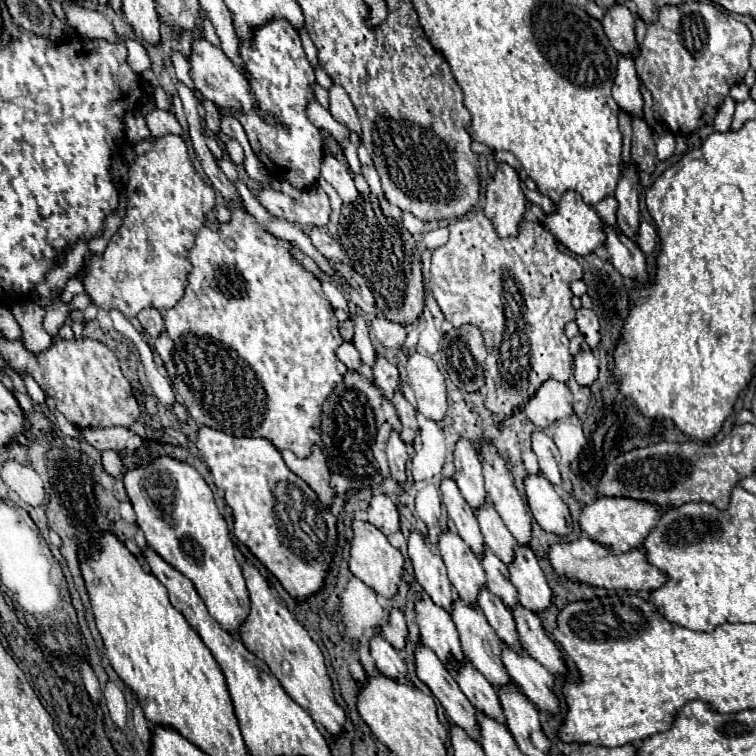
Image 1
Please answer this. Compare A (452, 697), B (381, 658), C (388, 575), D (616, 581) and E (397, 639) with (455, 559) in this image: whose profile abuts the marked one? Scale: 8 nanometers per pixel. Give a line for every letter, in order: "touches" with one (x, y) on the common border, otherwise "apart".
A: apart
B: apart
C: apart
D: apart
E: apart

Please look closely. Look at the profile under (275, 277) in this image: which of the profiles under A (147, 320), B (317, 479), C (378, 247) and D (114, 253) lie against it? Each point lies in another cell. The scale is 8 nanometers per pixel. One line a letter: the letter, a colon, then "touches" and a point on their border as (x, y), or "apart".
A: touches (162, 327)
B: touches (301, 457)
C: apart
D: touches (190, 264)

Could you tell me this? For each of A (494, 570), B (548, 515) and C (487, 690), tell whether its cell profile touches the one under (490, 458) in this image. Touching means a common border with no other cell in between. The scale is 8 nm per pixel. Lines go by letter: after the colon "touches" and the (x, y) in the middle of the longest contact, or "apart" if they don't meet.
A: apart
B: touches (528, 507)
C: apart

